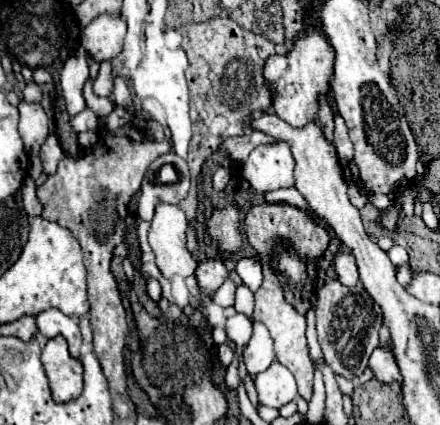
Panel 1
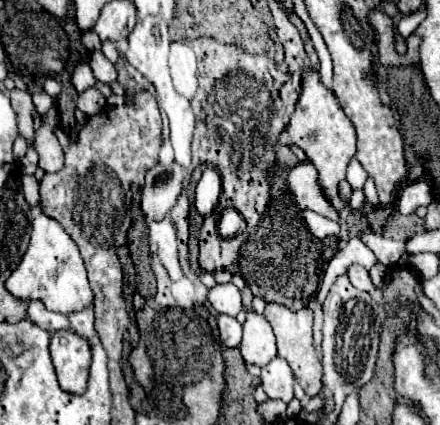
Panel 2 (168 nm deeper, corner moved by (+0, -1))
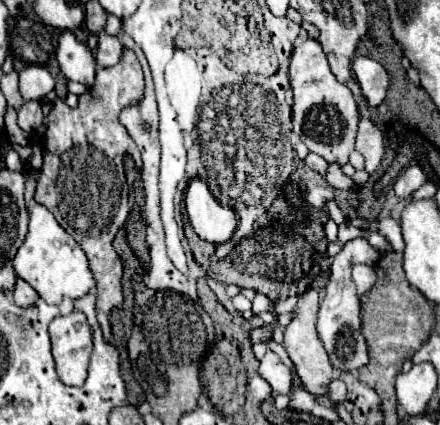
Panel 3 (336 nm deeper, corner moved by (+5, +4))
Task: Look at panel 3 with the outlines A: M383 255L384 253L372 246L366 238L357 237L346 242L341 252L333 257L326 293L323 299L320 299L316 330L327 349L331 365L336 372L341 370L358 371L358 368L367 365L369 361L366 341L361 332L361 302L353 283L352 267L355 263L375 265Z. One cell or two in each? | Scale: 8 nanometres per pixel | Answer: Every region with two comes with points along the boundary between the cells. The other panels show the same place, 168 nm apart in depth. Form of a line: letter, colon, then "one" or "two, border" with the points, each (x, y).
A: one

